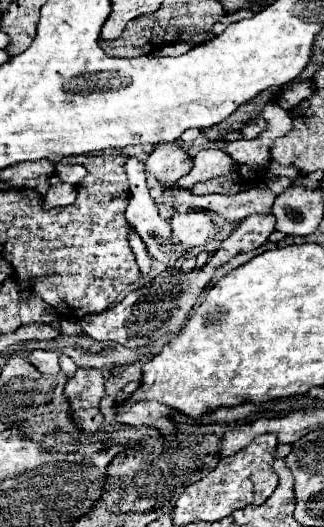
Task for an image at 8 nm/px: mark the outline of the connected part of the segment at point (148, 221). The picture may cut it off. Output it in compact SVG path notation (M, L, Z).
M127 158L125 170L127 170L127 176L129 176L129 184L131 184L131 200L129 200L125 218L127 218L127 222L133 226L133 230L141 236L143 244L147 246L147 252L149 252L155 260L159 260L159 262L163 262L165 266L171 268L171 266L177 264L177 258L187 256L187 248L171 242L171 226L167 224L167 220L163 220L163 218L159 216L157 204L149 198L149 188L145 186L145 164L139 162L137 158Z

